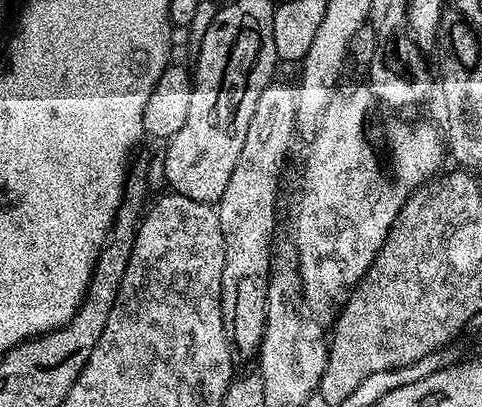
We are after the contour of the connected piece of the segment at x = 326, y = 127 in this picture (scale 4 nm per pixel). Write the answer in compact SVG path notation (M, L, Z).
M367 83L352 84L345 92L337 91L324 115L324 124L311 141L312 149L304 160L300 197L292 208L292 244L296 247L294 263L300 273L303 299L305 296L312 304L330 303L339 294L340 288L351 289L363 278L378 250L382 250L382 242L386 242L388 232L408 196L421 184L433 179L441 171L440 163L444 156L446 160L446 140L441 129L439 132L432 124L392 124L388 128L388 164L392 167L392 176L387 176L364 133L364 123L368 120L372 104L374 97Z

